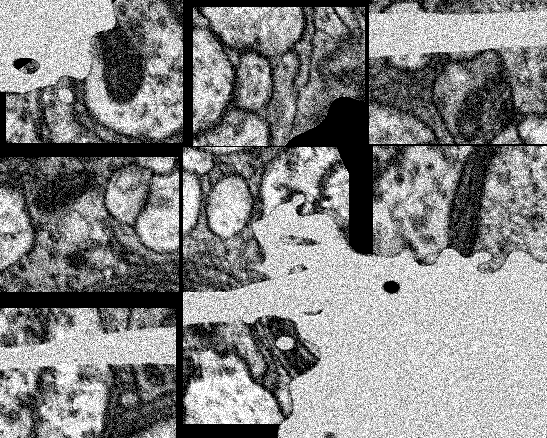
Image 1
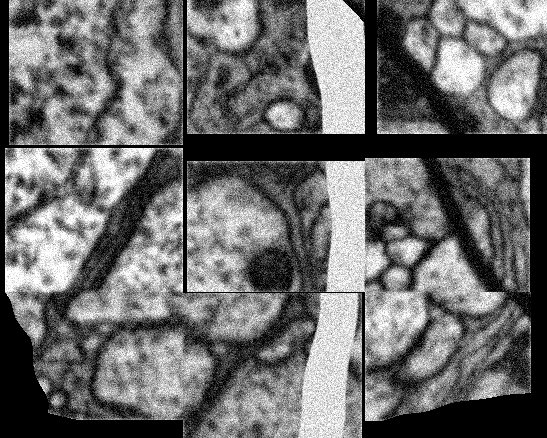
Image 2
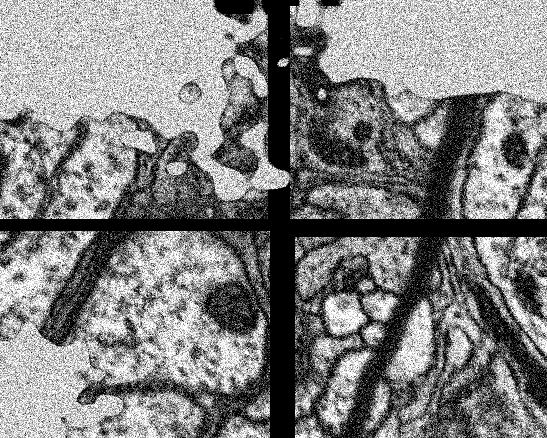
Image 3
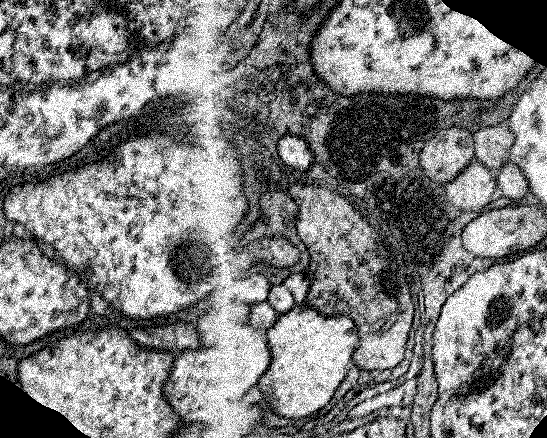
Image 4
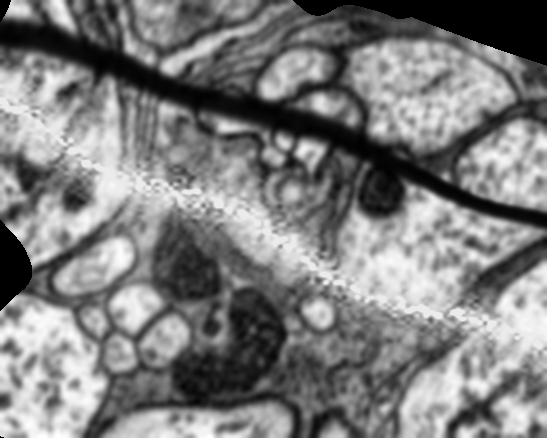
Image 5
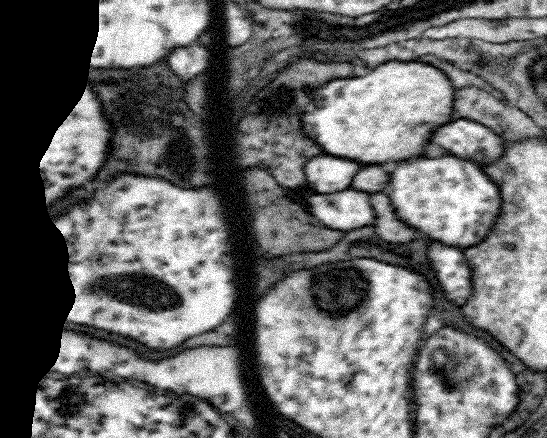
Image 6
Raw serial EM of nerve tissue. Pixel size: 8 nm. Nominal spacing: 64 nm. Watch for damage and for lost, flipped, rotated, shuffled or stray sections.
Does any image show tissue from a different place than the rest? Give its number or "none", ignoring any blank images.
none

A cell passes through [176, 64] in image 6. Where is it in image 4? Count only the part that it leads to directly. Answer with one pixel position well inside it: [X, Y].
[492, 145]

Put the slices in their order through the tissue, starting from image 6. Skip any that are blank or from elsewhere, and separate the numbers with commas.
6, 1, 3, 2, 5, 4

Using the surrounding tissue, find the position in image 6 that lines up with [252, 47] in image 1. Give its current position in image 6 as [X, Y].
[441, 131]

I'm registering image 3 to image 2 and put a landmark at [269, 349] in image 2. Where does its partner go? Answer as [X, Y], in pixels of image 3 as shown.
[254, 402]

